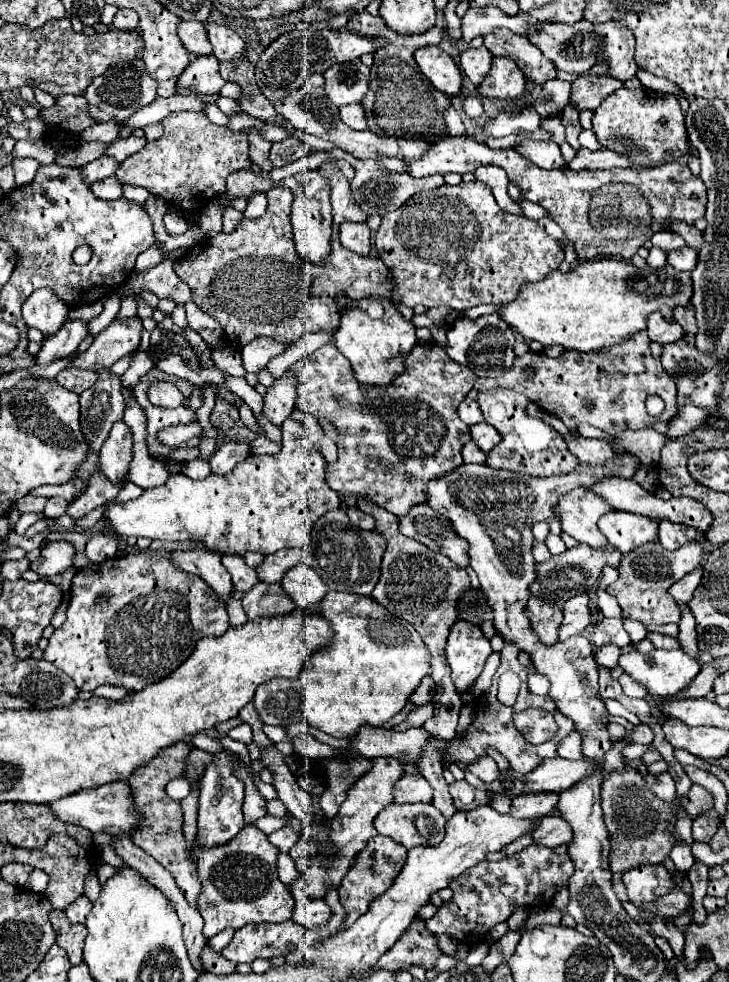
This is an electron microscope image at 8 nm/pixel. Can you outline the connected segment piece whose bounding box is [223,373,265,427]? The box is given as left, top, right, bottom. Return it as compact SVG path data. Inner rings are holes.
M223 373L225 377L225 383L227 383L227 389L233 391L235 395L239 395L249 407L251 411L255 413L255 419L257 423L263 427L265 425L265 415L263 415L263 397L243 379L243 377L233 377L229 373Z

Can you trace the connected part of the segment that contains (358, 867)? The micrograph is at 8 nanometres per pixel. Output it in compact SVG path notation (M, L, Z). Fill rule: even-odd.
M377 835L377 837L369 839L367 847L355 857L353 867L345 873L341 887L339 887L341 905L345 909L343 927L353 925L353 921L357 921L357 917L361 917L361 913L365 913L365 909L369 909L369 901L373 901L381 893L385 893L385 889L389 889L389 885L393 885L397 873L405 865L405 857L407 857L407 849L403 845L397 845L397 841L393 841L391 837Z

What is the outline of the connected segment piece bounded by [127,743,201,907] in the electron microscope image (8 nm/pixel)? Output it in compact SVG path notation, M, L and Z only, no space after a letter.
M191 743L169 745L169 749L163 749L163 753L157 753L153 761L143 765L141 769L135 769L131 777L127 779L127 783L131 785L133 807L139 815L139 821L133 827L131 839L173 875L173 879L177 881L177 887L181 889L181 893L185 893L185 899L189 901L189 905L197 907L197 897L201 893L201 881L197 877L197 867L187 855L187 843L183 837L183 809L177 801L173 801L165 793L165 785L171 779L181 777L185 773L185 761L191 749L193 749Z

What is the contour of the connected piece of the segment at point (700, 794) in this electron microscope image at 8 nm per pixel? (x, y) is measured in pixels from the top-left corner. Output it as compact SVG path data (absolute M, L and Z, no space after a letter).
M693 785L691 791L683 797L681 805L687 809L689 817L695 819L699 813L713 809L713 797L711 797L711 793L709 793L705 787L701 787L701 785Z

